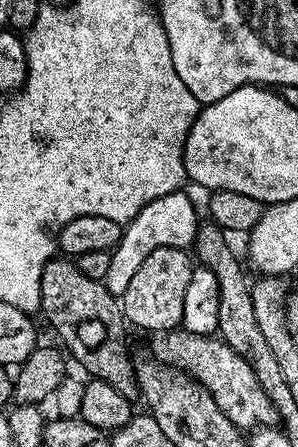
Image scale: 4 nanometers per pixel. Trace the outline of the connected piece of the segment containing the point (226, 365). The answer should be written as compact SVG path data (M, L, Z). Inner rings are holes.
M175 330L165 337L165 359L185 370L199 384L210 391L210 397L224 410L224 414L239 430L253 430L259 426L270 426L278 420L278 412L272 406L268 394L256 382L256 374L236 350L232 350L220 338L197 336L185 330Z

